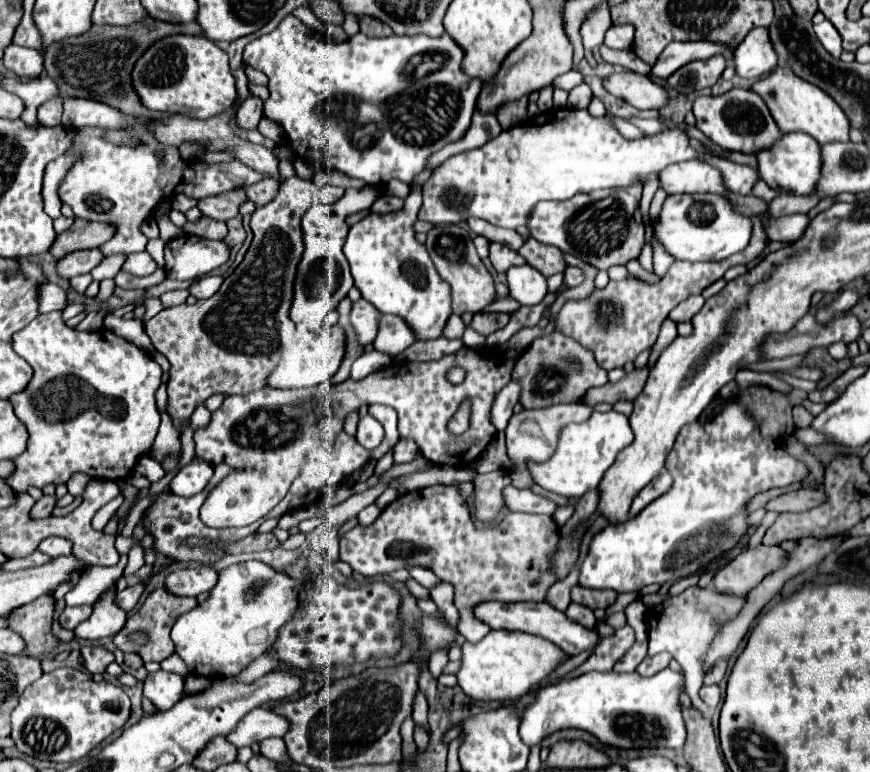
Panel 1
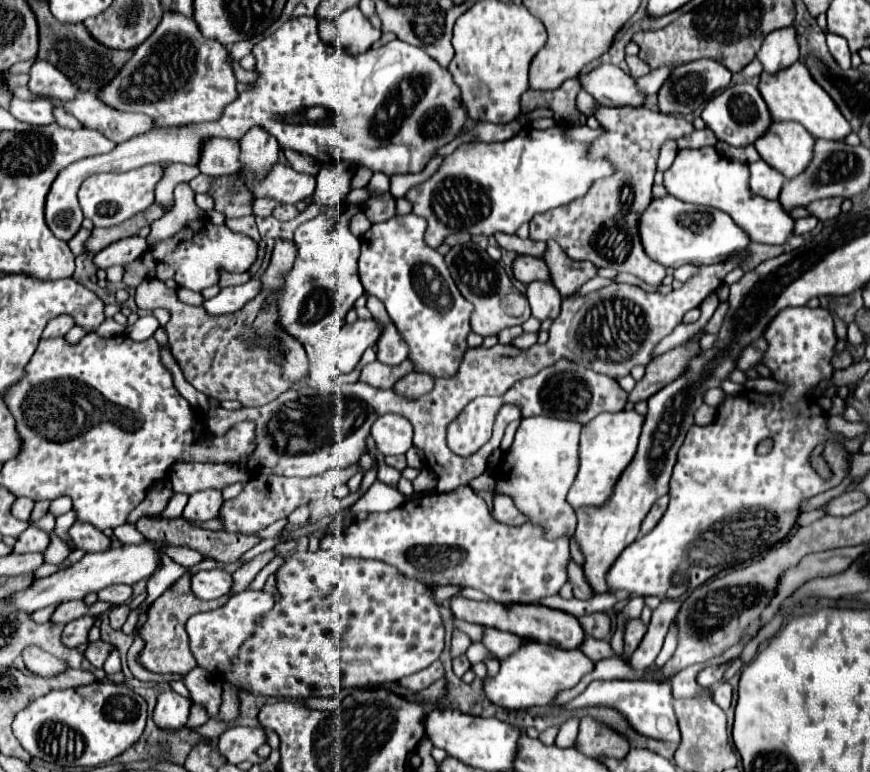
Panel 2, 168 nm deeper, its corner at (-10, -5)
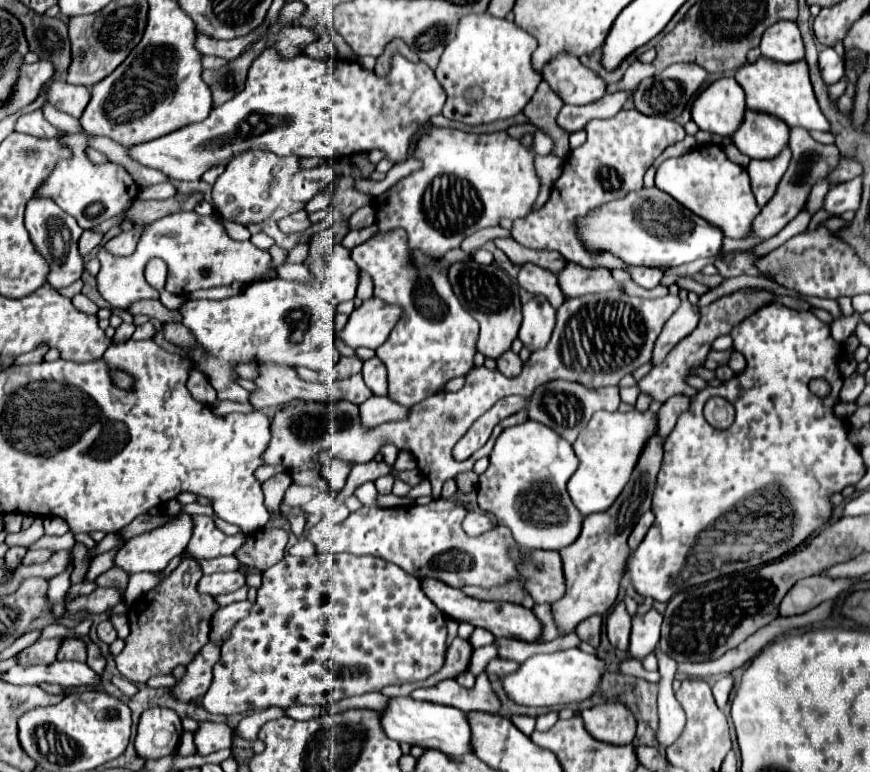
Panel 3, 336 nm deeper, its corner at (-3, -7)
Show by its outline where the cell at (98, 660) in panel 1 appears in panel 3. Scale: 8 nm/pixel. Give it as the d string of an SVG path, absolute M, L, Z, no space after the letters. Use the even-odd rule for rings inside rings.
M63 639L57 651L57 659L67 661L85 661L87 659L87 645L79 639Z

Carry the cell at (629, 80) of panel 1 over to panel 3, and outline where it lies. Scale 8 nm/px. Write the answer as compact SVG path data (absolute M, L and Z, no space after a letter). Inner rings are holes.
M557 55L543 67L543 79L569 105L587 105L605 95L605 81L573 55Z

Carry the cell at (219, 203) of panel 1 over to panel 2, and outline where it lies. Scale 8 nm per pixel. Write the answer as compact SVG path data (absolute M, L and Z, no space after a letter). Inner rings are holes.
M254 199L252 201L252 211L254 215L260 215L260 217L266 217L272 213L272 209L278 205L278 201L274 199Z

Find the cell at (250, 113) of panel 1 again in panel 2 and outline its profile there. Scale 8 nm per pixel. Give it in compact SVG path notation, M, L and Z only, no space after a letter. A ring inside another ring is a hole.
M250 129L242 139L242 163L246 169L250 169L256 177L262 177L278 159L280 145L274 141L266 129Z

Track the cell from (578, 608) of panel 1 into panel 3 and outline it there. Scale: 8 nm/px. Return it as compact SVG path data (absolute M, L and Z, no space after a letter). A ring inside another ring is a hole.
M593 615L585 621L581 621L575 629L575 633L579 635L581 641L587 641L589 645L593 645L595 649L599 647L599 637L601 637L601 617Z

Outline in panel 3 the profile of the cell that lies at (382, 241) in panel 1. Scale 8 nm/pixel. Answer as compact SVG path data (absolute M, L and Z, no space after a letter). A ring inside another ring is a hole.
M395 229L387 235L375 235L373 239L367 239L365 243L351 249L351 259L357 263L359 269L367 271L373 277L375 283L375 297L387 301L387 303L399 303L405 309L405 315L399 319L387 341L377 347L375 355L383 361L387 367L387 381L389 381L389 393L387 397L399 405L411 407L429 395L439 393L445 383L453 377L465 375L471 365L473 357L477 353L477 335L479 335L479 323L461 307L459 299L455 297L451 283L447 281L447 275L435 271L433 267L413 267L411 265L411 249L407 245L407 237L401 229Z

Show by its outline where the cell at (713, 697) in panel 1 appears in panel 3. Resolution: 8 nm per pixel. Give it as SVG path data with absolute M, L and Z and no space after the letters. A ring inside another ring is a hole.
M725 675L721 677L715 685L713 685L713 697L717 701L717 705L723 709L727 705L727 699L729 699L729 693L733 689L733 677L731 675Z

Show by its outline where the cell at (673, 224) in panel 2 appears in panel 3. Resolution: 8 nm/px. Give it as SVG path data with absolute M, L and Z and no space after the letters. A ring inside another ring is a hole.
M641 187L623 199L599 205L595 211L579 217L577 235L591 253L609 251L625 265L647 265L659 269L679 267L695 259L713 259L719 255L723 233L697 217L671 195L657 187Z

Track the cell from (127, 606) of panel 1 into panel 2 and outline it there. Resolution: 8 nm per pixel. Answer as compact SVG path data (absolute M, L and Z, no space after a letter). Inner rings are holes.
M116 605L116 607L112 607L110 615L108 615L112 629L120 629L124 625L124 621L126 621L128 615L130 615L130 607L128 605Z

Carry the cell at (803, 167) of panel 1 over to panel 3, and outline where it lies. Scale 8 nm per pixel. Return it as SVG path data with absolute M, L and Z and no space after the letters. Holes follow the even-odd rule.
M747 109L739 131L731 139L751 159L773 159L789 143L789 127L773 115Z

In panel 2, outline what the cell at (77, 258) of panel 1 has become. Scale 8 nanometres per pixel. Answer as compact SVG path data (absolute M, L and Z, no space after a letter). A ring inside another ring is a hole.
M138 235L128 237L124 241L108 245L100 253L96 253L92 263L94 263L96 269L108 269L112 265L124 265L124 263L138 259L146 249L148 249L148 243L146 243L144 237L138 237Z

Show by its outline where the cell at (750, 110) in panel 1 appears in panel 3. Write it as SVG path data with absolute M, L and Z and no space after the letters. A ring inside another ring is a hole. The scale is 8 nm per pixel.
M733 77L713 81L693 101L691 119L701 131L731 137L745 113L745 93Z

